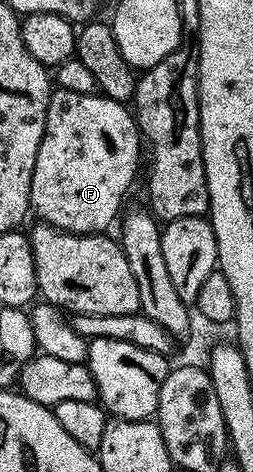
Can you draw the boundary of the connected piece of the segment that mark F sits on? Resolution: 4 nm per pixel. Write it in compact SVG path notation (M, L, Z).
M64 88L52 91L45 118L45 134L33 166L30 211L36 212L42 223L63 232L89 234L107 230L111 219L120 215L124 207L123 195L135 180L135 171L139 168L139 144L141 146L139 127L126 103L111 100L102 94L73 94L73 90Z

